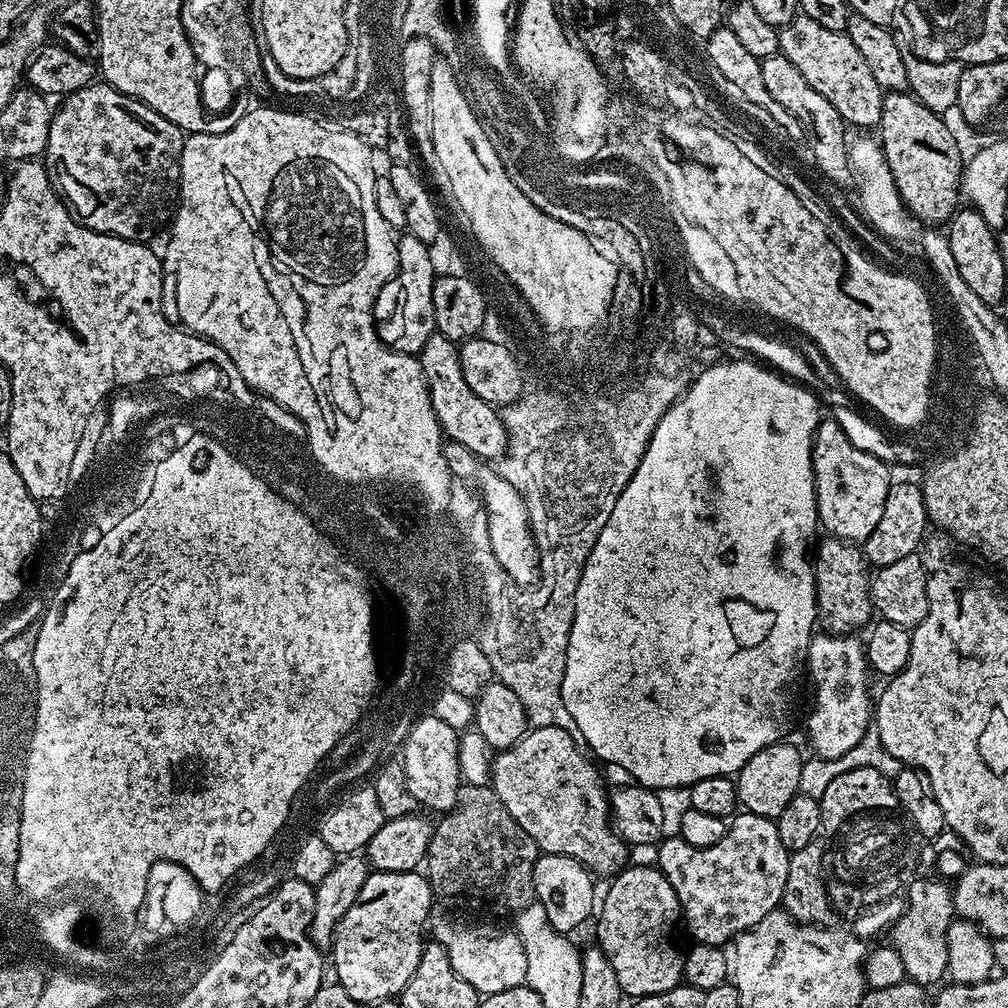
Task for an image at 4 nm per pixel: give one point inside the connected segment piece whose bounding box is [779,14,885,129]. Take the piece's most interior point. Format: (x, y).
(827, 59)

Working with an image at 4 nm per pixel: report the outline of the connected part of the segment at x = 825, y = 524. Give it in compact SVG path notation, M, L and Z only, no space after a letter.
M827 418L821 422L817 428L814 428L814 435L812 437L812 469L814 470L814 486L816 487L816 515L818 517L818 524L821 529L824 528L829 537L835 538L841 542L863 542L870 534L870 530L874 530L874 526L878 526L878 518L882 518L882 506L886 506L886 494L890 490L890 486L894 482L894 476L888 473L889 465L874 456L874 454L867 453L860 450L854 443L850 442L850 438L846 436L845 430L833 418Z

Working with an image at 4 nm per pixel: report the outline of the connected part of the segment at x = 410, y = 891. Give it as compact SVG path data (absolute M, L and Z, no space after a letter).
M369 871L354 906L350 906L342 922L338 922L330 949L331 963L332 960L336 963L335 979L350 998L366 1006L375 1000L399 997L424 952L424 923L428 920L432 900L432 885L427 875L419 871Z

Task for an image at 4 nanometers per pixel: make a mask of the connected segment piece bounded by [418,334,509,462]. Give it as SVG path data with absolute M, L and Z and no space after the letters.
M432 334L428 345L418 352L418 359L428 383L428 393L434 414L440 423L440 431L449 441L460 440L466 451L491 462L500 460L502 450L508 446L508 431L502 426L501 417L494 414L493 405L487 404L470 386L466 386L466 374L460 369L460 349L450 338Z

